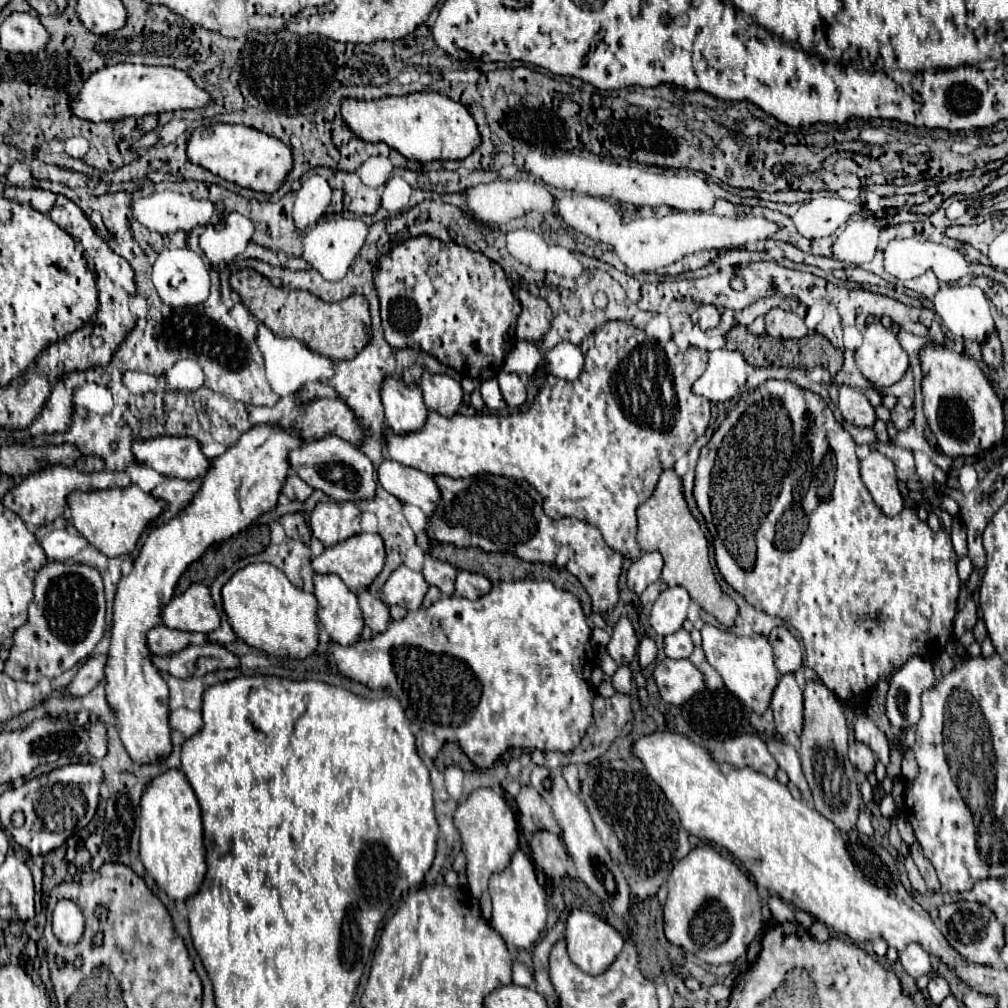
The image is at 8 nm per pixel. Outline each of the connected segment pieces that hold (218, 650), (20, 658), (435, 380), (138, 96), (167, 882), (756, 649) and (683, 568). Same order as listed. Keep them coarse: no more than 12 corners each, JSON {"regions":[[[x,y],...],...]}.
{"regions":[[[221,644],[187,646],[155,666],[177,678],[237,668],[239,656]],[[49,562],[5,672],[55,678],[105,634],[99,572]],[[425,372],[419,386],[427,410],[457,414],[463,388],[447,374]],[[115,64],[71,110],[89,122],[213,104],[171,66]],[[181,770],[141,794],[141,862],[171,898],[207,872],[201,810]],[[703,626],[727,690],[763,714],[779,680],[769,640]],[[673,470],[637,508],[637,544],[661,552],[665,584],[687,588],[723,626],[737,604],[721,592],[707,538]]]}

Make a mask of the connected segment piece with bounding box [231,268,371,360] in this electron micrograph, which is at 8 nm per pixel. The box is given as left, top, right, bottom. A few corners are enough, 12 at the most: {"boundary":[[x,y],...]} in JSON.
{"boundary":[[231,276],[243,304],[279,338],[333,360],[369,344],[363,296],[323,302]]}

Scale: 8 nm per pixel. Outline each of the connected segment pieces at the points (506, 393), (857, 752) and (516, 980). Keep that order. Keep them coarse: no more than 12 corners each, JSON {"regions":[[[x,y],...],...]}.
{"regions":[[[517,374],[497,376],[509,408],[527,400],[525,382]],[[861,742],[849,746],[849,760],[863,774],[875,770],[875,754]],[[521,962],[513,964],[513,984],[533,986],[533,972]]]}

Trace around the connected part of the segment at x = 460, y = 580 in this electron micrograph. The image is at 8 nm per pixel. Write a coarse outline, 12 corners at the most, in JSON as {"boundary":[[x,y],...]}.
{"boundary":[[457,574],[457,596],[477,600],[491,592],[491,580],[473,574]]}

